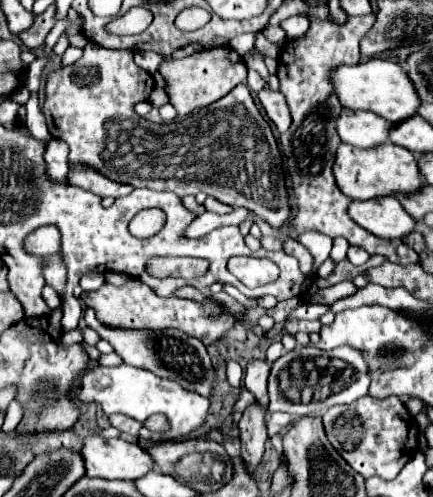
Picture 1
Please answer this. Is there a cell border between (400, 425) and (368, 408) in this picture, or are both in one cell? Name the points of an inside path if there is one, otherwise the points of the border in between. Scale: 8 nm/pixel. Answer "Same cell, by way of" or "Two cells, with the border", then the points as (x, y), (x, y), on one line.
Same cell, by way of (394, 425), (387, 420)

